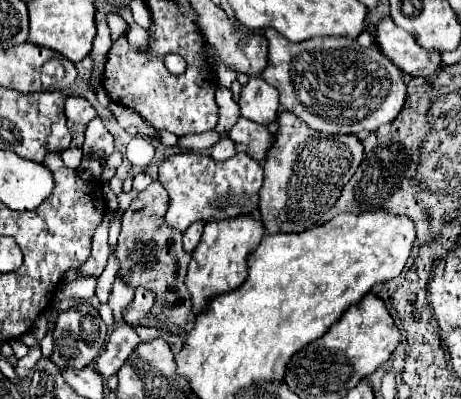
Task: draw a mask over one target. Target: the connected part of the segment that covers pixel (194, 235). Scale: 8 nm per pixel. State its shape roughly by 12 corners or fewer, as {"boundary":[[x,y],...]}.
{"boundary":[[202,221],[192,223],[184,233],[184,249],[192,253],[200,243]]}

